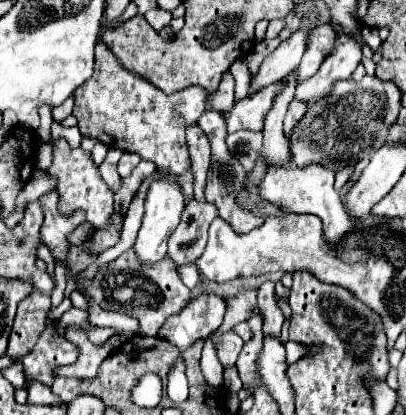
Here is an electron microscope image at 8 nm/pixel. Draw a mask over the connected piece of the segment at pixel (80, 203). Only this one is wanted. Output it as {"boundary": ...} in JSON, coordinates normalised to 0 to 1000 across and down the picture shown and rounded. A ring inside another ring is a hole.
{"boundary":[[[150,330],[150,335],[121,335],[126,354],[131,354],[131,388],[121,402],[121,422],[140,431],[140,465],[145,465],[145,513],[150,518],[175,518],[185,508],[209,508],[209,533],[219,537],[219,561],[209,571],[209,586],[219,586],[219,614],[244,614],[259,600],[288,590],[293,581],[293,557],[283,547],[268,542],[273,513],[278,513],[278,460],[268,455],[268,446],[249,431],[239,398],[224,383],[219,364],[195,359],[175,359],[170,345]]]}

